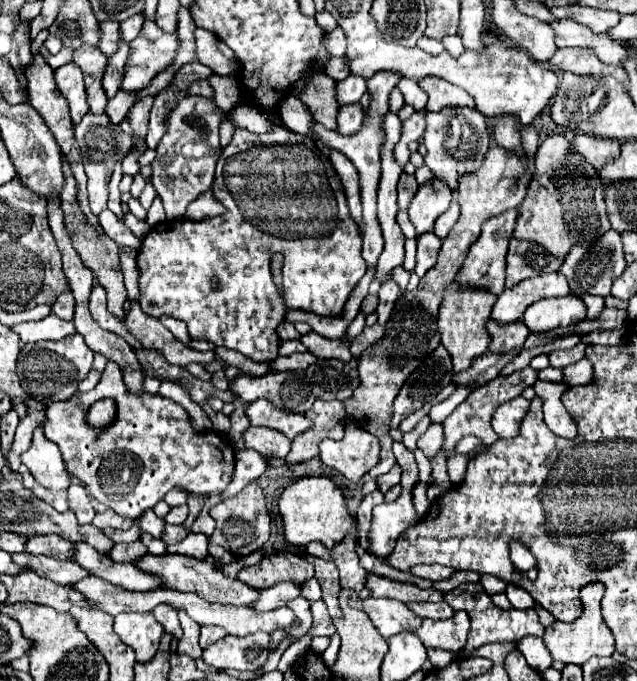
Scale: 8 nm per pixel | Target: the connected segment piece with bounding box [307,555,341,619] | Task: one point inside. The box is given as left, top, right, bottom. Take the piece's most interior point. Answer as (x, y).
(327, 575)

